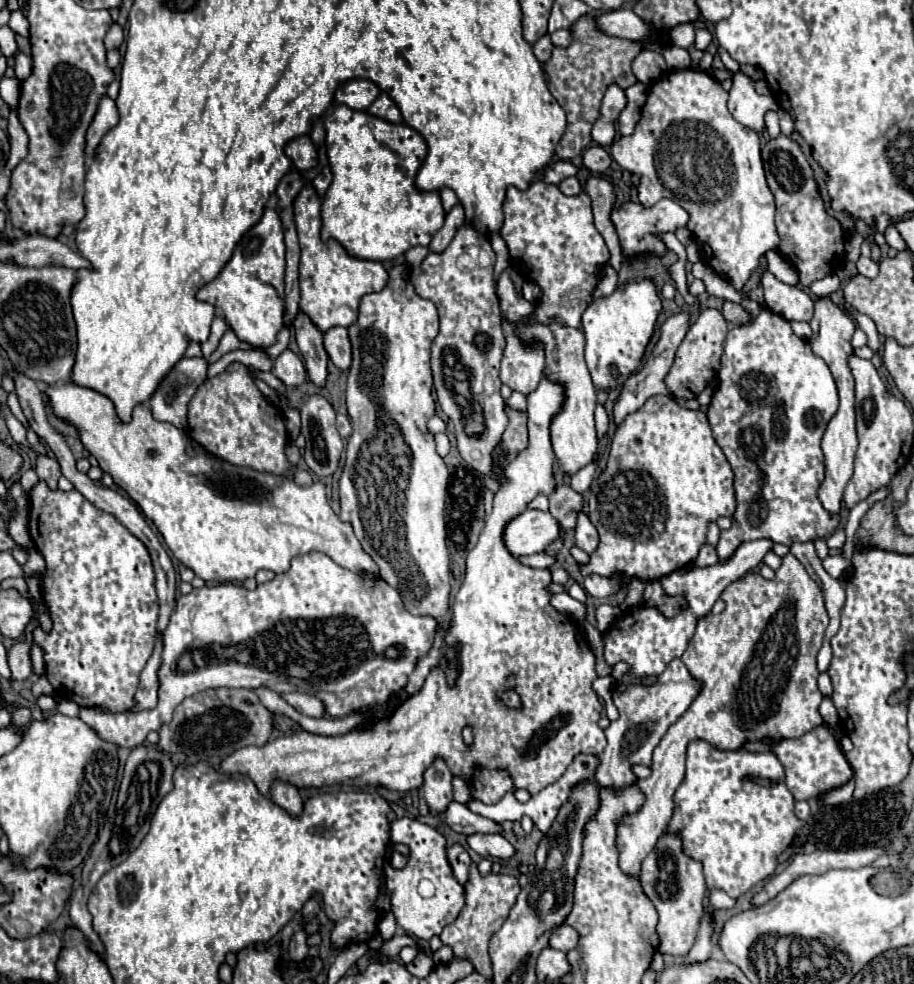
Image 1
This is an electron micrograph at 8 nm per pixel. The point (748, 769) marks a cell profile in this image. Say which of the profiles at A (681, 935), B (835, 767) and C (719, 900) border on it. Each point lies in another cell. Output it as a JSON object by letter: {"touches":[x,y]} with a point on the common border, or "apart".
{"A":{"touches":[691,856]},"B":{"touches":[779,763]},"C":{"touches":[723,891]}}

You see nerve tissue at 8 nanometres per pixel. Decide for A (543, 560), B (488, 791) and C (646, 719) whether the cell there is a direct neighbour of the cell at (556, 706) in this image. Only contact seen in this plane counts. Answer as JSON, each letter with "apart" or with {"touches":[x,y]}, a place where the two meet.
{"A":{"touches":[528,565]},"B":{"touches":[494,768]},"C":{"touches":[606,742]}}

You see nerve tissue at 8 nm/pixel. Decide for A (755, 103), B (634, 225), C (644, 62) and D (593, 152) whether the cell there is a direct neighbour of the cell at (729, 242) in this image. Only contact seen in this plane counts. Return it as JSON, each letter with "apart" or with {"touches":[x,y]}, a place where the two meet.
{"A":{"touches":[736,119]},"B":{"touches":[673,201]},"C":{"touches":[659,78]},"D":{"touches":[610,154]}}

